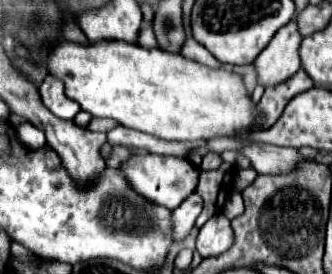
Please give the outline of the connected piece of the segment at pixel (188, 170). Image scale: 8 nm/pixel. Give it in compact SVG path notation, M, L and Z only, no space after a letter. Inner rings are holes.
M144 152L132 154L124 162L120 172L124 174L130 188L134 188L134 192L138 192L138 196L150 200L150 204L158 204L158 206L164 206L170 210L178 208L178 204L194 192L194 188L198 184L198 174L200 174L198 168L192 166L190 160L186 160L186 158L158 156L158 154L144 154Z

